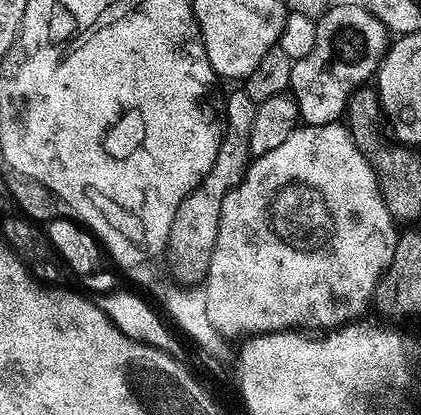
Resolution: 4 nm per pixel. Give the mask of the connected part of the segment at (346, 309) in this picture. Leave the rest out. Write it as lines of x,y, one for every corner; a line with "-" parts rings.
341,122
329,123
328,125
320,125
319,127
308,127
305,125
299,126
298,130
292,133
292,137
288,137
288,141
283,141
277,149
272,149
272,153
264,153
257,156
251,162
250,168
246,170
246,176
240,181
240,185
236,185
230,190
224,197
224,205
220,209
220,229
216,233
216,245
214,246
214,252
212,253
212,261
210,262
210,271
206,275
210,279
210,302
209,311
210,319
214,320
217,327
221,327
222,331
227,331
230,334
234,334
238,331
251,331
253,335
264,335
271,331
288,331
291,329
310,329
306,327
326,327
322,329
337,329
345,327
347,323
355,322
368,308
371,306
374,298
374,290
376,285
380,281
380,277
388,269
388,265
392,261
392,253
396,249
396,241
400,234
399,228
396,226
396,220
388,213
388,209
384,205
384,197
382,196
382,190
378,184
378,178
376,173
372,169
370,162
364,157
364,153
360,153
360,149
356,149
354,144
354,138
349,133
349,130

